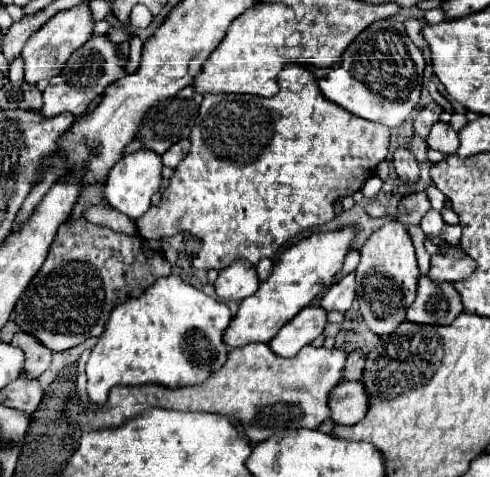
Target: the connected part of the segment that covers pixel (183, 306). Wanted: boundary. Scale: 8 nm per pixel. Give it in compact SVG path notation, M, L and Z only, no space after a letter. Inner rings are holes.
M168 275L168 277L162 277L160 281L154 281L150 287L144 289L144 293L140 297L134 297L134 299L128 299L128 301L116 305L112 309L112 313L108 315L108 321L104 323L104 333L100 335L98 343L92 347L90 359L86 363L88 399L92 403L106 403L106 397L108 397L110 389L116 387L116 385L160 383L164 387L178 389L178 387L196 385L200 381L206 381L208 375L212 371L220 369L220 365L224 365L224 361L226 361L228 347L224 345L222 335L224 335L224 329L228 327L230 321L232 321L232 313L230 313L226 303L222 303L214 297L208 297L204 291L196 289L194 285L184 281L182 277ZM192 331L200 333L208 341L208 347L214 353L210 363L192 361L192 355L188 353L188 343L186 343L186 337Z

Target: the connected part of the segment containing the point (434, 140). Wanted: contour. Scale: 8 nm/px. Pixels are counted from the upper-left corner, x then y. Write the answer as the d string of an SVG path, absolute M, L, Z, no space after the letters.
M436 123L432 127L432 131L428 133L426 137L426 145L428 149L436 149L444 155L452 155L456 145L458 145L458 137L456 137L456 131L452 129L450 123Z

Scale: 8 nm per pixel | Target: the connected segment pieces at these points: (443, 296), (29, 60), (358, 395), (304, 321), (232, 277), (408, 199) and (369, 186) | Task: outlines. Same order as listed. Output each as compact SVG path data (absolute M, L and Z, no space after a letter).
M426 275L418 279L416 301L408 307L406 319L422 325L450 325L464 305L450 283L434 283Z
M88 3L76 5L76 9L56 13L36 33L30 35L28 43L24 45L24 49L20 53L20 57L24 61L24 81L30 85L38 85L38 81L58 75L64 69L70 55L88 41L88 37L92 35L92 29L94 29L94 21L92 21Z
M340 381L340 385L330 391L328 407L330 419L336 425L352 425L358 423L368 411L368 397L364 397L360 381Z
M314 305L304 307L272 341L268 341L268 347L278 357L294 357L304 345L310 345L318 335L322 335L326 325L326 311Z
M236 259L220 271L218 279L214 281L214 291L220 299L242 301L256 293L258 285L260 281L256 277L254 265L248 265L248 261L244 259Z
M424 191L418 193L410 193L406 195L400 203L398 203L398 211L396 211L396 221L410 227L410 225L418 225L420 219L430 211L430 201L426 197Z
M371 175L361 187L365 198L375 198L383 185L383 181L377 175Z

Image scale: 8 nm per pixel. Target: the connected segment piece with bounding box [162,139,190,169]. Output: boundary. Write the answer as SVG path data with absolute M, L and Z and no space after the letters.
M188 139L178 141L176 145L172 145L172 149L168 149L168 153L162 155L162 163L164 163L166 167L172 167L172 169L174 169L174 167L186 157L188 149L190 149L190 141L188 141Z

